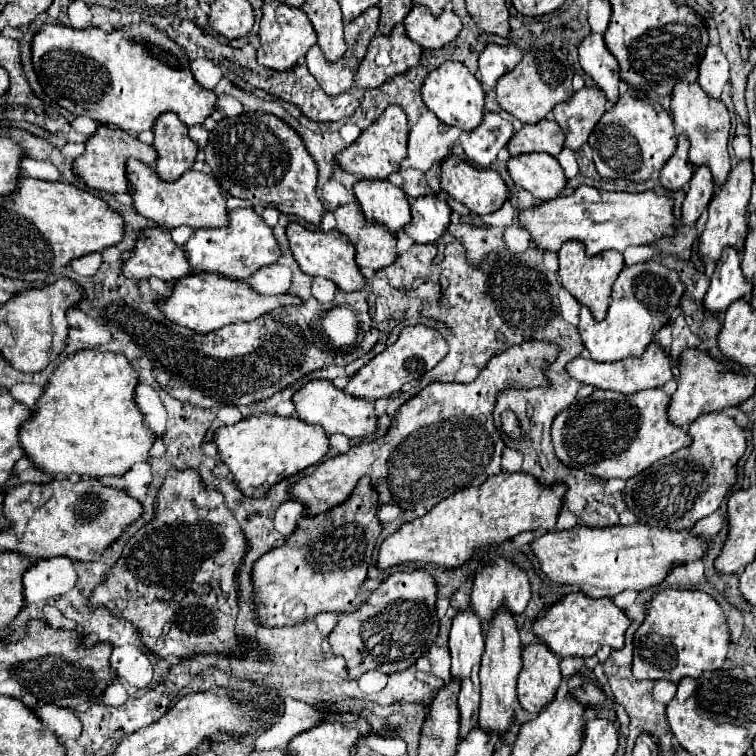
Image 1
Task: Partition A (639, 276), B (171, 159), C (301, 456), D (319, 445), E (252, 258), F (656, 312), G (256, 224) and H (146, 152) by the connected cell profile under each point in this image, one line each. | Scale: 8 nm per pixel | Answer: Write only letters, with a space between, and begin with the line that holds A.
A F
B
C D
E G
H

